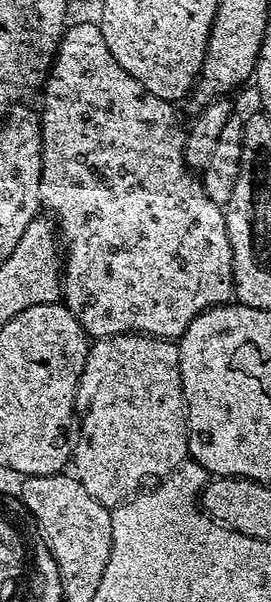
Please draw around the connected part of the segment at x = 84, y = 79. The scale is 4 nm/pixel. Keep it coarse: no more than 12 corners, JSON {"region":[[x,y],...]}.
{"region":[[99,22],[42,84],[40,206],[93,340],[232,294],[223,206]]}

